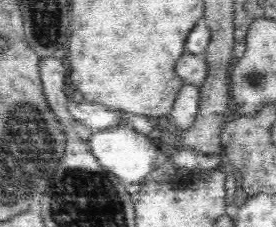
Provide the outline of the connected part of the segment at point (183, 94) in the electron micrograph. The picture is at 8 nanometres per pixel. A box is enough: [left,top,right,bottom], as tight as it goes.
[169,84,200,130]

